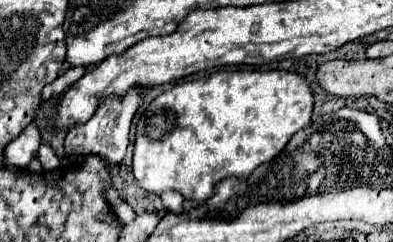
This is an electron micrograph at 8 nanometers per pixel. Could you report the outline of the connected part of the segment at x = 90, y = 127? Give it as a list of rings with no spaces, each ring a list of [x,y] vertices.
[[[132,89],[130,95],[122,97],[122,99],[110,99],[108,103],[102,101],[100,109],[94,113],[94,117],[84,123],[84,125],[76,125],[66,133],[64,139],[64,159],[74,161],[74,157],[78,157],[80,153],[88,155],[88,153],[98,153],[102,157],[106,157],[110,163],[120,163],[126,149],[128,149],[128,133],[130,133],[130,125],[132,125],[132,117],[136,113],[136,109],[142,103],[146,89]]]

